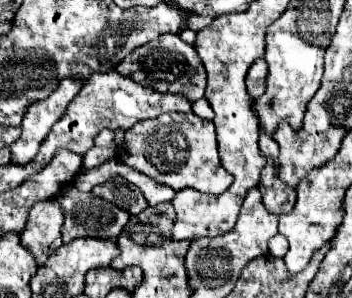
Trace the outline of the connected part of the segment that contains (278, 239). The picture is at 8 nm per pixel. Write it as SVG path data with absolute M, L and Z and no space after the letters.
M274 235L274 237L268 241L268 251L270 251L270 255L274 255L274 257L284 257L286 251L288 251L288 241L286 241L282 235Z

